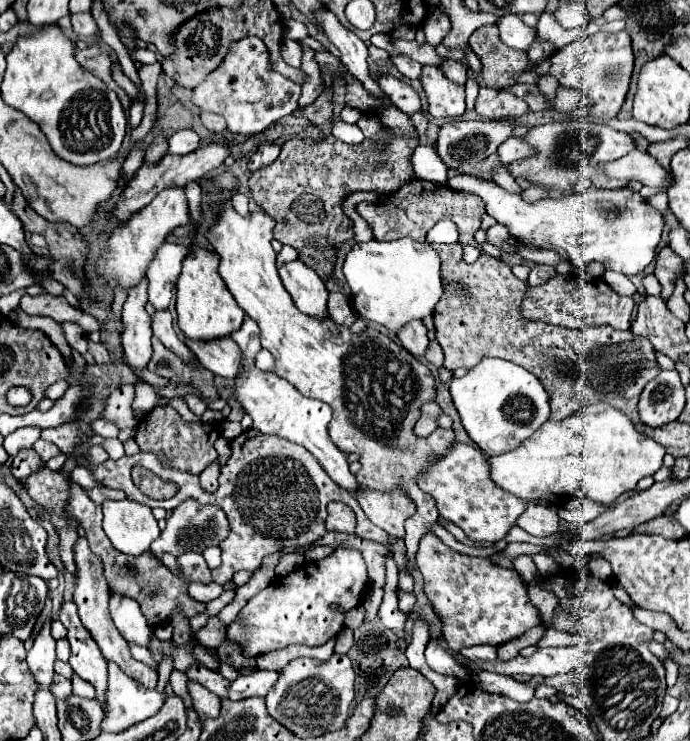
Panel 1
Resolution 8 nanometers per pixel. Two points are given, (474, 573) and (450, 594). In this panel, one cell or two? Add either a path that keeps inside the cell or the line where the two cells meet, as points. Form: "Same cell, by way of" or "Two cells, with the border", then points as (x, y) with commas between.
Same cell, by way of (467, 590)

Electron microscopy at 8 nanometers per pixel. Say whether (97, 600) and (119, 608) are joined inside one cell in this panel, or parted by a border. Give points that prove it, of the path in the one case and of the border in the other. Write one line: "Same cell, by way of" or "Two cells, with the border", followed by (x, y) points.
Two cells, with the border (111, 594), (109, 598), (109, 612), (112, 621), (129, 644)

